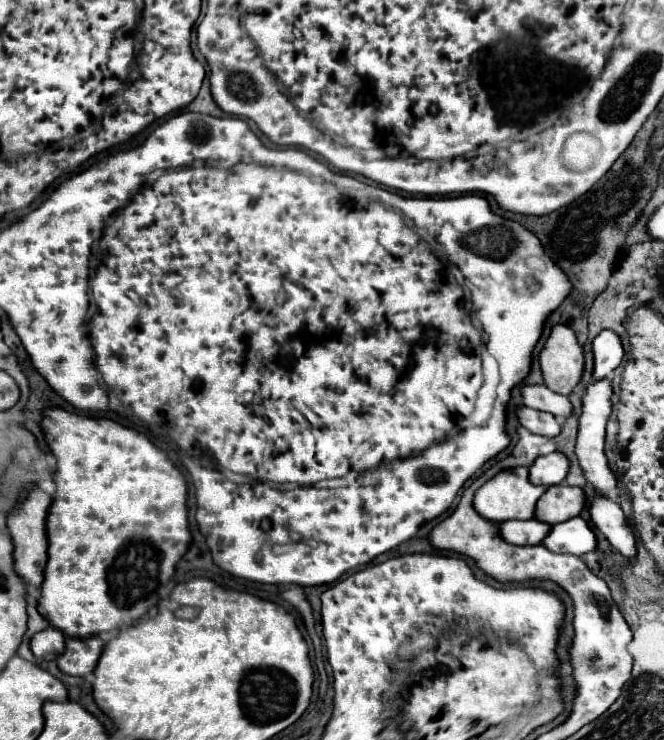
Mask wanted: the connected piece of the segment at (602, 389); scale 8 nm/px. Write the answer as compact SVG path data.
M600 380L592 382L586 390L586 396L582 398L582 416L580 416L580 430L578 430L578 440L576 440L576 456L580 460L580 466L584 470L586 480L606 496L612 496L616 490L616 478L612 470L608 468L606 456L604 456L604 436L606 436L606 420L610 416L610 394L612 386L610 380Z

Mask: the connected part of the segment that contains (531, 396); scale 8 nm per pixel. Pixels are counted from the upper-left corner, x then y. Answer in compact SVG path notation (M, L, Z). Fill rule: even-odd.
M524 384L524 386L520 386L520 390L522 390L522 402L528 408L542 410L542 412L550 412L558 420L562 420L568 414L572 414L570 400L566 396L558 394L558 392L552 392L544 384Z

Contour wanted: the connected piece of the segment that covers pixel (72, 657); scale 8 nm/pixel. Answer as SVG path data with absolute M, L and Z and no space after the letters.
M100 636L88 638L66 638L66 650L58 656L58 666L62 672L72 676L86 676L94 672L96 662L102 654L104 642Z

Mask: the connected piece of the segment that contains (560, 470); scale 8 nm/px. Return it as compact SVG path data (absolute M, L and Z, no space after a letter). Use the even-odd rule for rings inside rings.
M552 452L548 456L540 456L532 462L532 466L528 468L530 472L530 482L532 484L542 484L542 486L556 486L562 484L566 474L568 474L568 458L564 458L564 454L560 452Z

